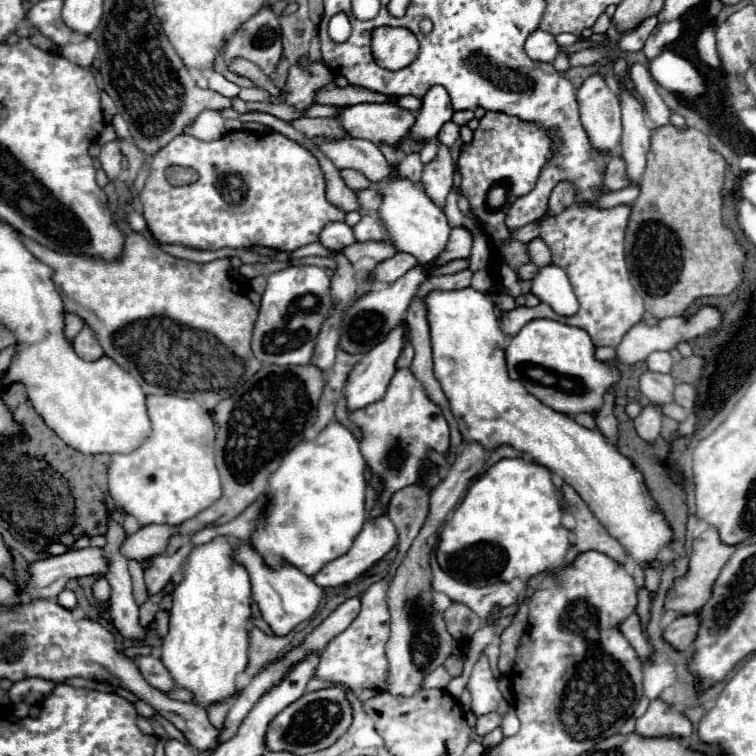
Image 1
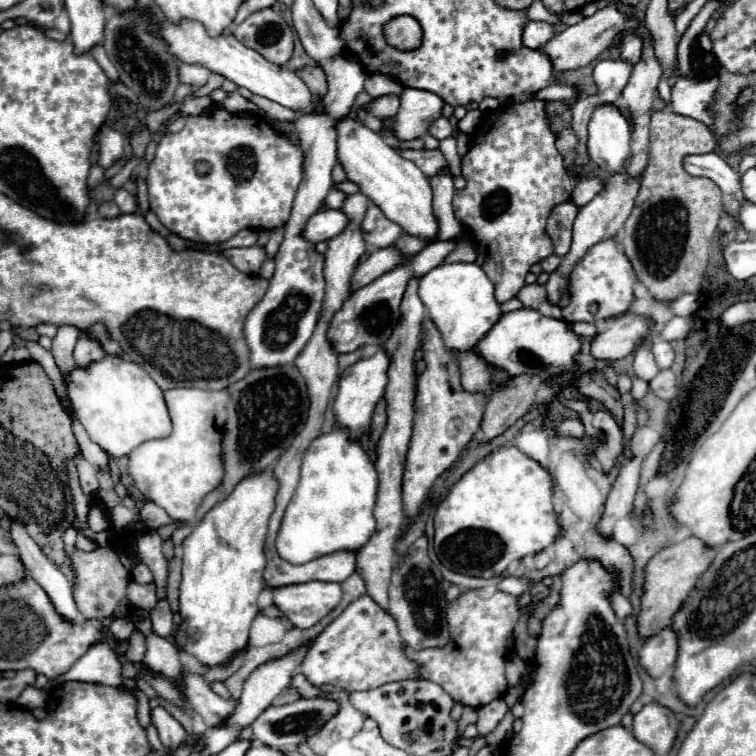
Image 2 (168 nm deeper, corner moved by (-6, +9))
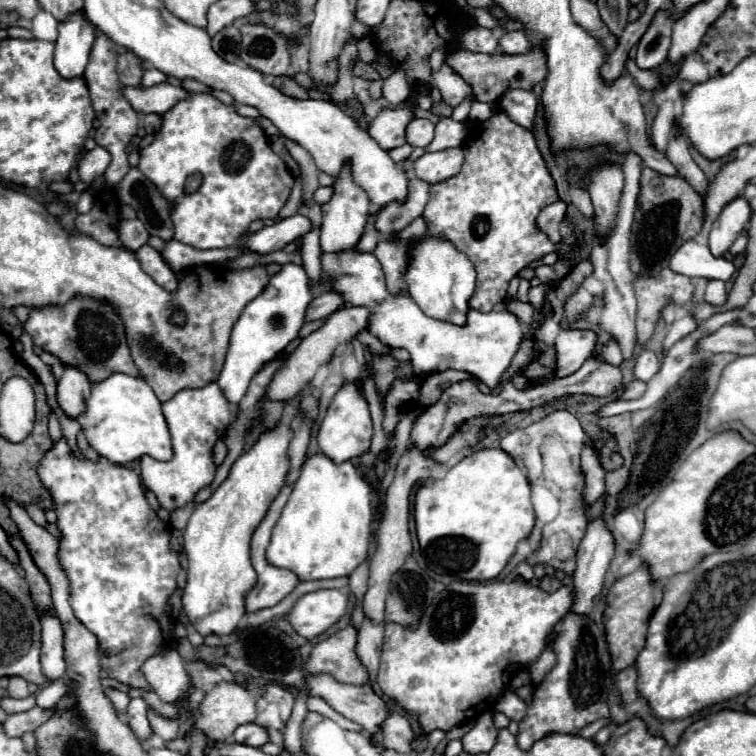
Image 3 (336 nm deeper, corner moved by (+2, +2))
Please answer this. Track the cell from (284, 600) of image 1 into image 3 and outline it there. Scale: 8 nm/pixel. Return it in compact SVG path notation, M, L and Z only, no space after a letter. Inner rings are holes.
M321 589L303 595L287 613L287 621L299 635L319 637L347 613L349 593L339 589Z

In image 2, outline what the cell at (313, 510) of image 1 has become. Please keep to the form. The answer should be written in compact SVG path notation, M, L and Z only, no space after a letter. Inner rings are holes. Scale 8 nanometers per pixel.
M335 428L327 434L317 436L307 452L303 454L301 462L301 480L299 486L285 510L285 516L281 520L281 528L277 534L277 552L283 560L293 564L303 564L309 560L315 560L319 556L337 552L337 550L359 550L367 544L375 530L375 494L377 494L377 472L375 466L367 454L367 450L361 446L359 440L351 438L347 428Z

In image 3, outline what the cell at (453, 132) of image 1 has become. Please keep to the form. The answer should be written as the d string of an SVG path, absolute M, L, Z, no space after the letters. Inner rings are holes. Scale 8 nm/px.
M411 119L411 123L407 125L407 143L413 147L427 147L433 139L433 123L429 119Z

